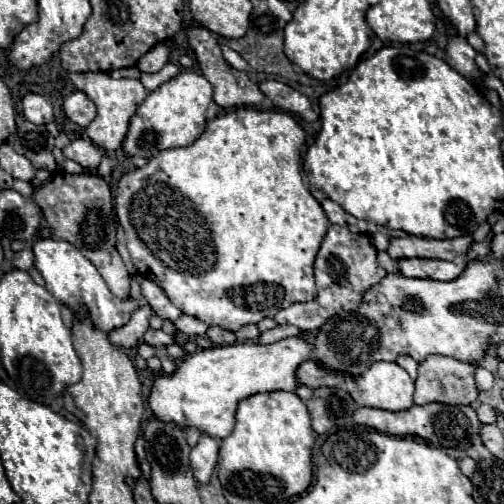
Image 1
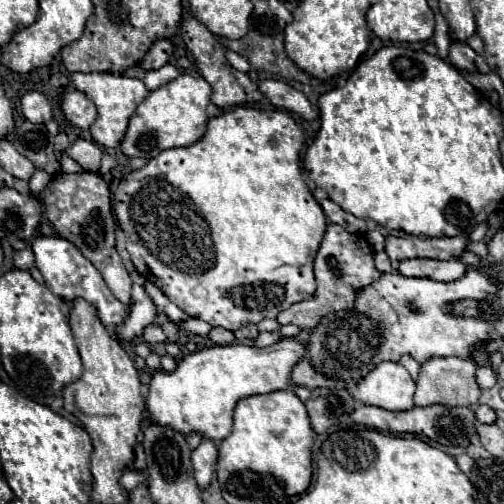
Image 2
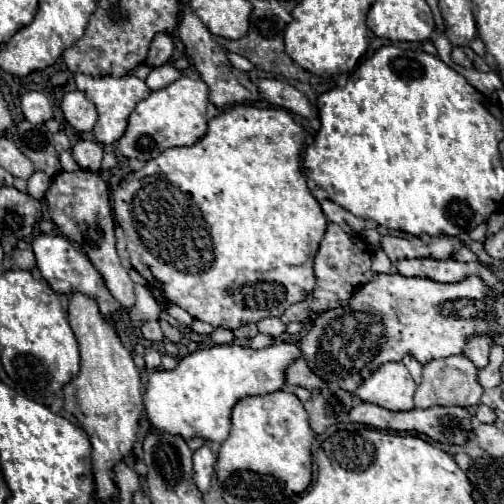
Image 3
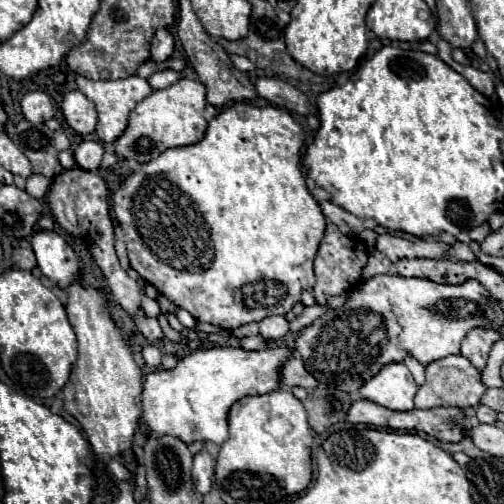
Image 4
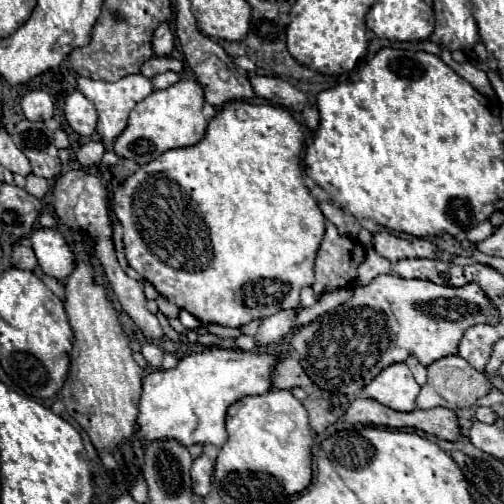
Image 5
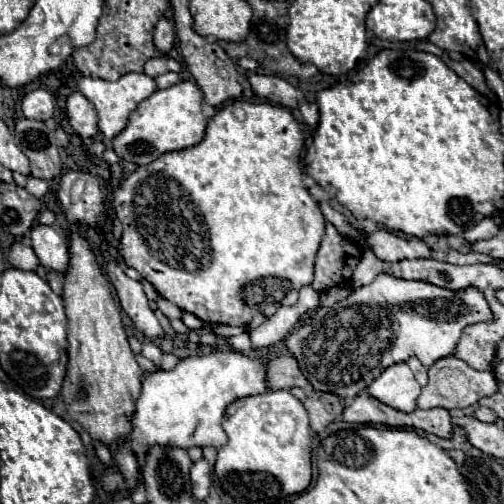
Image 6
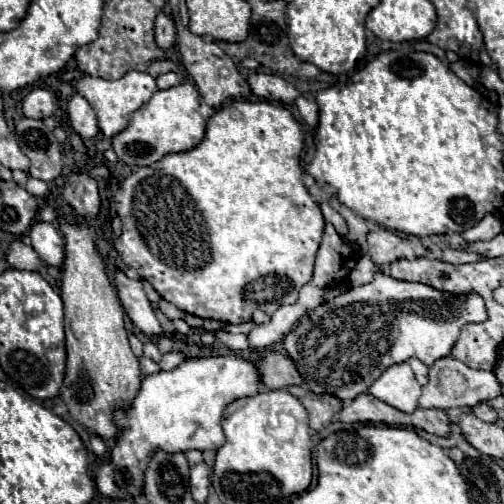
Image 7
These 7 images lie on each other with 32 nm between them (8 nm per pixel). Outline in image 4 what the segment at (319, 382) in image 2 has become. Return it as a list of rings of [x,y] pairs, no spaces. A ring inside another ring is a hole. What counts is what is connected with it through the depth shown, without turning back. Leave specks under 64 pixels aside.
[[[290,356],[284,366],[280,368],[280,388],[282,390],[290,390],[294,386],[300,386],[300,388],[306,388],[306,390],[312,390],[318,386],[318,382],[306,372],[300,356]]]

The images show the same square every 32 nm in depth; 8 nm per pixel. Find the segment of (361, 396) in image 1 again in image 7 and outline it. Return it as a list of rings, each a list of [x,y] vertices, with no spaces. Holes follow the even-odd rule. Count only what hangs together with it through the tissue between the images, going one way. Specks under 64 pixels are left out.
[[[406,362],[390,366],[372,386],[370,394],[384,400],[386,404],[402,410],[402,412],[414,412],[418,408],[420,398],[420,384],[414,378],[412,368],[408,368]]]

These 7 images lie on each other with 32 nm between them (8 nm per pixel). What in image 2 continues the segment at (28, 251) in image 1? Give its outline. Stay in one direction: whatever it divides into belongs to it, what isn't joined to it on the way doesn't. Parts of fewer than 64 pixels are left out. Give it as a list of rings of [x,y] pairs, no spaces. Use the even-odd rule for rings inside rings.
[[[32,248],[16,250],[14,252],[14,266],[20,268],[20,270],[30,270],[34,266],[34,252],[32,252]]]

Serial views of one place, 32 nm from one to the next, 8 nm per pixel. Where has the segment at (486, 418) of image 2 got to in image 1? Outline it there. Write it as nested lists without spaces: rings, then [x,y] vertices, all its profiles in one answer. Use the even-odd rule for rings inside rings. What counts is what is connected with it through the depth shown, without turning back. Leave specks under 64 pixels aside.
[[[486,404],[476,406],[476,414],[478,414],[478,420],[482,424],[494,424],[496,422],[496,410],[490,408],[490,406],[486,406]]]

